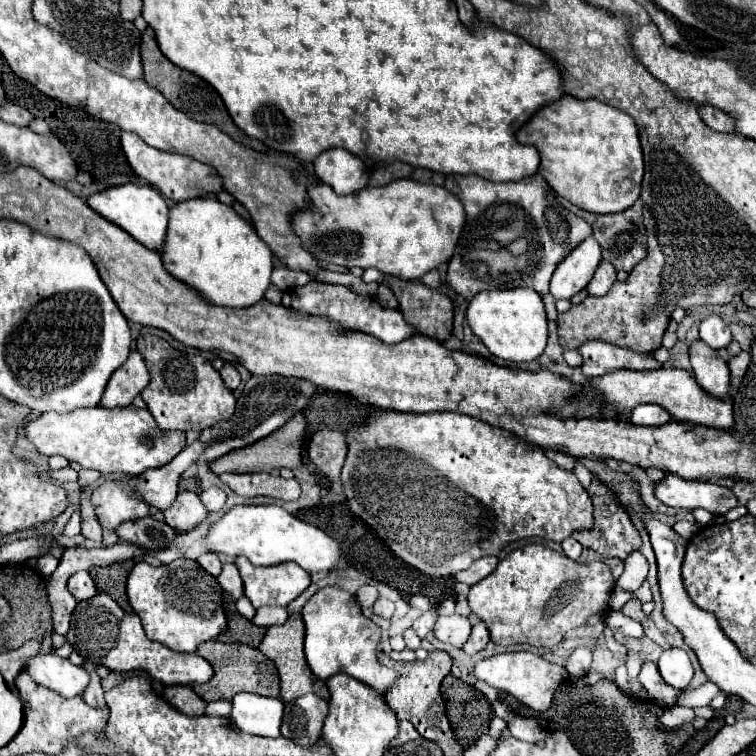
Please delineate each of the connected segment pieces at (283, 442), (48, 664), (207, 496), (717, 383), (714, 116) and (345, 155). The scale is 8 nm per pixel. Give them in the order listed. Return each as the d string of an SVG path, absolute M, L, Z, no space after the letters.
M297 413L289 423L285 423L281 429L271 433L269 437L263 437L255 441L253 445L247 445L243 449L237 449L233 453L227 453L225 457L209 463L211 471L215 475L221 473L251 473L251 471L271 471L271 469L297 469L301 467L301 449L303 449L303 437L307 429L307 419L303 413Z
M53 651L45 655L29 655L23 663L23 671L27 671L27 675L35 683L63 697L81 695L83 689L89 685L89 675L83 667L69 663L69 659L61 659Z
M211 487L211 489L205 489L205 491L201 493L201 501L203 501L203 505L205 505L209 511L217 513L217 511L221 511L221 509L225 507L227 493L225 493L223 489L219 489L219 487Z
M699 339L691 345L689 355L695 381L701 389L711 397L731 399L731 373L719 353Z
M699 105L699 115L703 117L703 121L711 127L711 129L715 129L715 131L723 131L723 133L731 133L733 129L735 129L735 119L729 115L729 113L725 113L725 111L721 111L721 109L717 109L717 107L713 107L713 105Z
M329 149L325 153L321 153L317 159L315 159L315 175L325 183L329 185L337 195L349 195L349 193L355 193L359 189L363 189L369 181L369 171L365 169L363 161L359 157L353 157L347 149Z

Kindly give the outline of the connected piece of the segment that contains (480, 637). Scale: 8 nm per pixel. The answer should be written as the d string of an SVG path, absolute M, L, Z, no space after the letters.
M481 621L481 623L473 625L471 635L469 635L469 639L465 641L465 645L463 645L461 649L463 649L467 655L475 655L475 653L479 653L481 649L485 649L487 643L489 643L489 631L487 631L485 623Z

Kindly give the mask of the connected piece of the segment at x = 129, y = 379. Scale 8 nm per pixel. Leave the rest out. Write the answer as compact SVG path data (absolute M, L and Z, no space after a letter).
M131 351L129 359L111 375L101 407L127 407L149 385L149 371L139 351Z

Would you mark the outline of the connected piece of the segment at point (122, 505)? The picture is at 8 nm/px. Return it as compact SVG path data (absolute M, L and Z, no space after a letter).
M117 479L99 485L93 491L91 503L95 507L101 527L105 529L115 529L125 521L149 515L149 505L143 501L143 497L137 497L133 491L127 489L125 483Z

